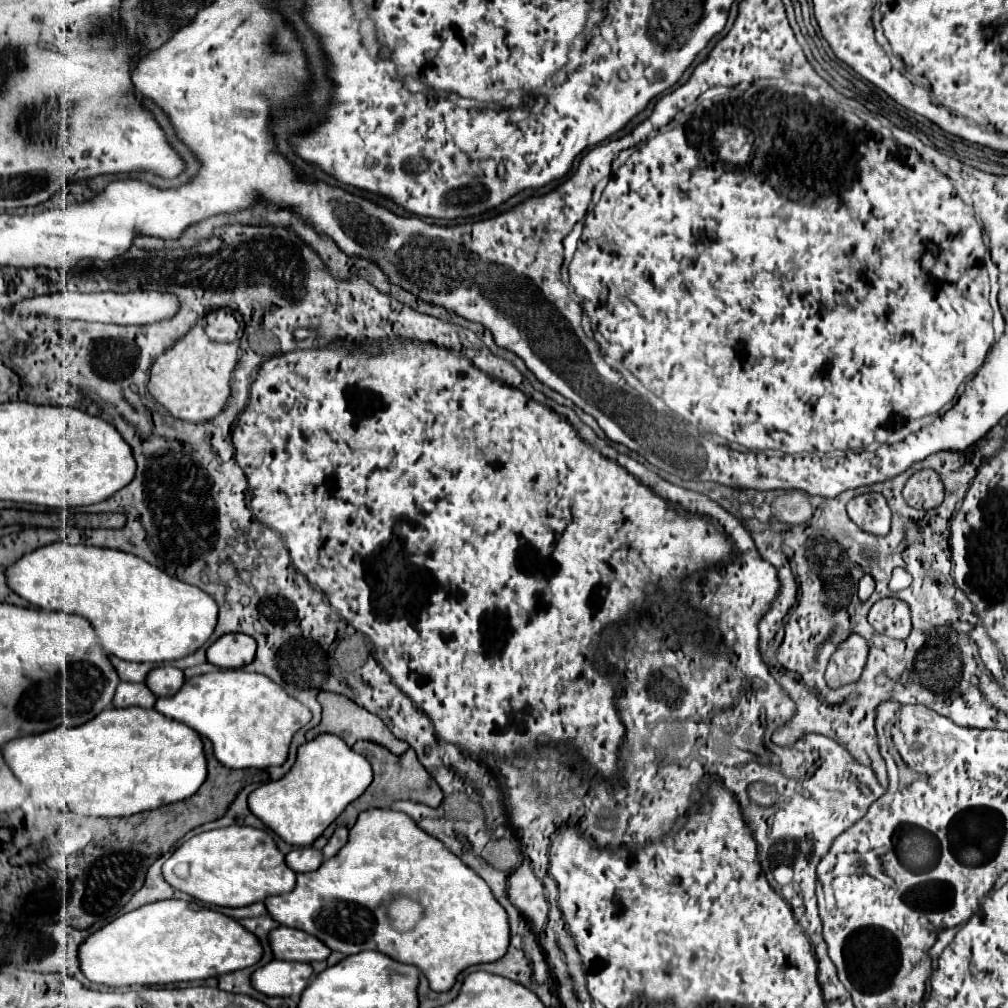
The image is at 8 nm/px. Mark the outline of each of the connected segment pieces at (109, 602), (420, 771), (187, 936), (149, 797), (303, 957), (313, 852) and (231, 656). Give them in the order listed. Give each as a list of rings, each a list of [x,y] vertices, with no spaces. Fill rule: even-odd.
[[[71,543],[45,545],[9,567],[7,583],[17,595],[45,611],[65,611],[85,617],[97,631],[105,653],[117,655],[125,661],[163,663],[187,657],[209,641],[217,625],[217,603],[203,589],[183,583],[155,565],[149,565],[141,557],[117,549]]]
[[[359,741],[355,745],[355,751],[359,751],[361,755],[365,755],[371,765],[373,765],[373,771],[375,771],[375,779],[371,783],[371,787],[367,789],[367,793],[363,797],[359,797],[357,801],[353,801],[341,815],[339,819],[333,823],[331,829],[337,829],[341,825],[347,825],[349,829],[355,825],[357,821],[357,815],[369,807],[389,807],[389,803],[393,801],[401,801],[401,799],[409,799],[409,801],[415,801],[415,803],[423,803],[423,805],[429,805],[429,807],[439,807],[441,799],[443,799],[443,791],[439,789],[439,785],[431,779],[431,775],[425,771],[425,767],[419,763],[417,755],[413,749],[409,749],[407,753],[403,755],[393,755],[389,753],[389,749],[377,745],[377,743],[371,743],[371,741]]]
[[[155,901],[107,923],[79,947],[85,977],[111,987],[165,985],[219,977],[255,965],[263,957],[259,939],[237,919],[195,901]]]
[[[113,707],[79,727],[59,725],[39,735],[13,739],[3,747],[3,757],[19,781],[29,789],[37,807],[55,807],[59,811],[95,817],[127,817],[187,799],[195,795],[207,779],[207,759],[201,735],[185,723],[173,721],[155,709],[141,707]]]
[[[277,927],[271,931],[271,949],[277,959],[283,961],[325,961],[331,955],[331,949],[317,941],[317,937],[291,927]]]
[[[303,847],[303,849],[295,849],[287,855],[287,865],[295,871],[295,873],[309,873],[309,871],[317,871],[323,863],[323,853],[319,849],[313,847]]]
[[[229,633],[207,649],[207,659],[209,663],[225,669],[241,669],[253,661],[255,651],[257,643],[253,641],[253,637],[245,633]]]

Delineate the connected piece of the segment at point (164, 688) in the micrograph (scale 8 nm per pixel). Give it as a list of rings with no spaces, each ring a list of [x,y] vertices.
[[[171,665],[155,667],[155,669],[147,675],[147,687],[149,687],[157,697],[169,697],[169,695],[177,693],[177,689],[181,689],[183,683],[185,683],[183,671],[177,669],[177,667],[171,667]]]

